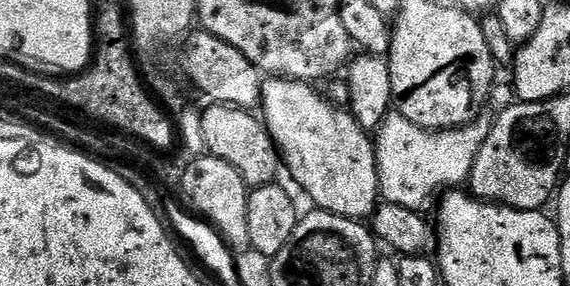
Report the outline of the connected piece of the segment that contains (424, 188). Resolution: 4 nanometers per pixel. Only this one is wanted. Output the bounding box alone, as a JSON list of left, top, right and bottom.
[373,111,491,213]

